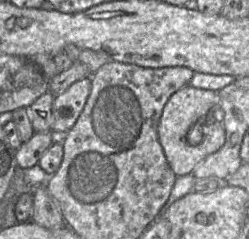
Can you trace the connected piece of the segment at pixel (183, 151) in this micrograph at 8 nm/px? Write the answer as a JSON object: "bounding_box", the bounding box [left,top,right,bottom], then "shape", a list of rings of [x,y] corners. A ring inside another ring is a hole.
{"bounding_box":[158,84,226,176],"shape":[[[189,84],[175,92],[164,106],[158,124],[158,139],[166,159],[176,176],[191,174],[195,167],[207,156],[217,152],[226,141],[222,122],[206,122],[209,112],[218,104],[218,93],[212,90],[192,87]],[[200,125],[203,132],[202,142],[190,145],[187,135],[191,129]]]}

